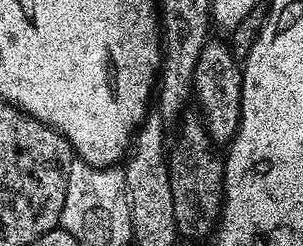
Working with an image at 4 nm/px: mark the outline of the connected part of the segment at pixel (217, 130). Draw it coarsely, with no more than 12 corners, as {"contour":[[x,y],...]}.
{"contour":[[209,39],[192,87],[213,142],[231,142],[244,70],[229,42]]}

